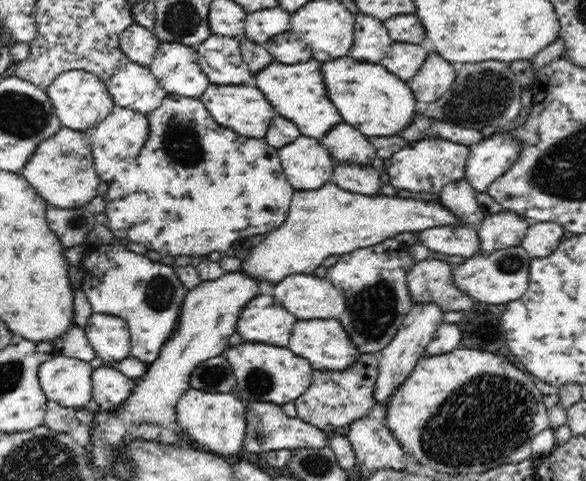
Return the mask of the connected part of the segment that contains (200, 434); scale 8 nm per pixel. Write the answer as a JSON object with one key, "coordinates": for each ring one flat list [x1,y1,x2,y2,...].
{"coordinates":[[189,389,177,401,176,421,199,446,220,456,242,455,247,431,246,403,231,393]]}

